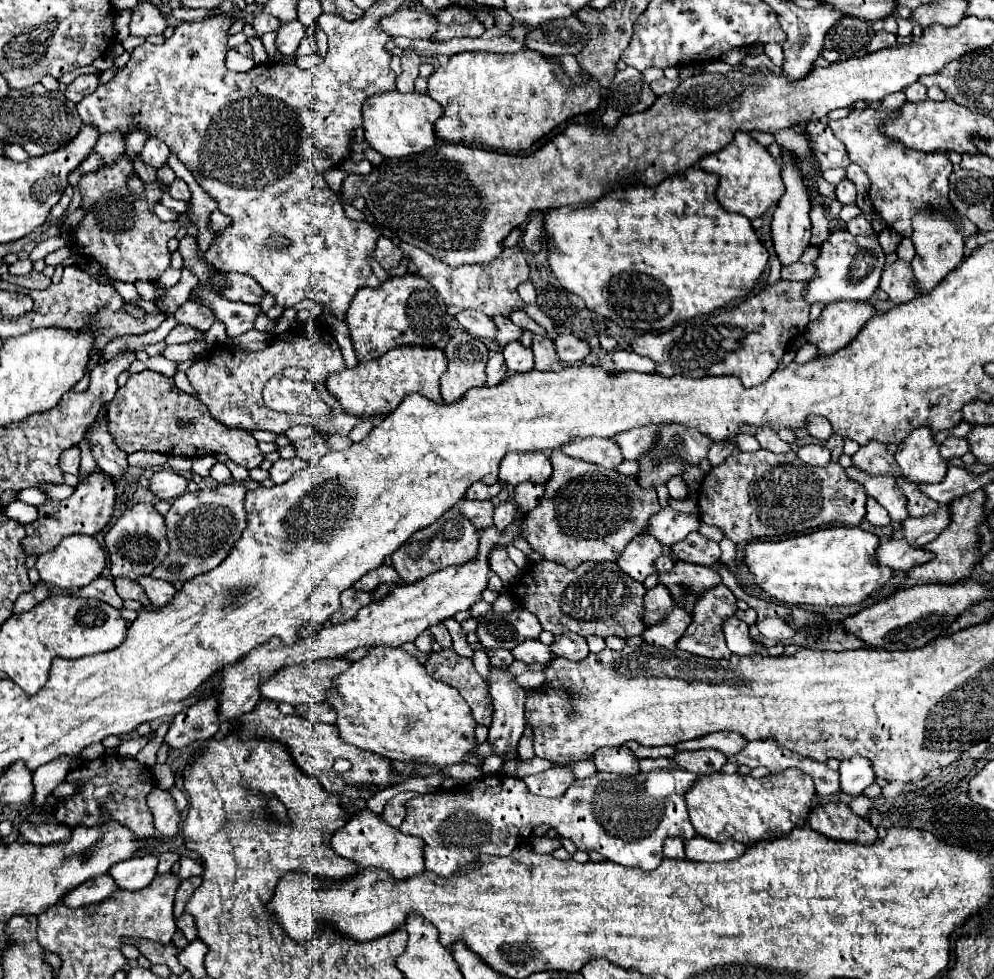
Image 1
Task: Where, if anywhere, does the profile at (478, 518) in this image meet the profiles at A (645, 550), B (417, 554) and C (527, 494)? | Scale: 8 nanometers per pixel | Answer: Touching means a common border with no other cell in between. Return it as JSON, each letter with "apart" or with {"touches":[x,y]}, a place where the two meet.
{"A":"apart","B":{"touches":[468,520]},"C":"apart"}

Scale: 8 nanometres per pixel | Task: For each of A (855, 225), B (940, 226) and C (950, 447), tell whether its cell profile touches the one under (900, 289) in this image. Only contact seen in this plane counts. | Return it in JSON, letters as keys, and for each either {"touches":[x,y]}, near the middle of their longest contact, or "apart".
{"A":"apart","B":{"touches":[914,278]},"C":"apart"}

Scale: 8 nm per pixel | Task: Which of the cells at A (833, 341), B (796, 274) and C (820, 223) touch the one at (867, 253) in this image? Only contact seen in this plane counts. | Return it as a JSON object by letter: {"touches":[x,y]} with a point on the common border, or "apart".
{"A":{"touches":[849,301]},"B":{"touches":[814,272]},"C":{"touches":[825,239]}}

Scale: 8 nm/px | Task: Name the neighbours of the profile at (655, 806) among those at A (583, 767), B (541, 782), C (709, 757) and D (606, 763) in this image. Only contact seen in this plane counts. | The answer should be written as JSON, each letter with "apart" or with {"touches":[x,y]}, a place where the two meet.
{"A":{"touches":[587,776]},"B":{"touches":[545,796]},"C":{"touches":[689,771]},"D":{"touches":[618,773]}}

